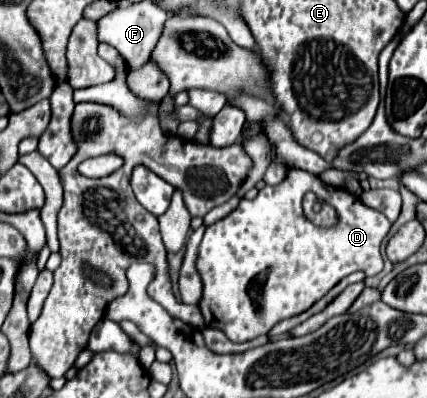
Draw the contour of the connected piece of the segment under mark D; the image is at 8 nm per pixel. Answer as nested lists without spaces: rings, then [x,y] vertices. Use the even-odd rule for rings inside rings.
[[[287,168],[287,176],[283,182],[265,186],[253,200],[243,198],[229,216],[207,226],[197,258],[197,270],[203,278],[203,298],[199,302],[203,318],[207,326],[221,328],[231,342],[247,342],[257,336],[269,334],[269,330],[277,322],[309,310],[349,272],[363,270],[367,276],[379,274],[383,270],[381,242],[389,234],[389,230],[391,222],[381,212],[365,206],[349,190],[329,186],[319,176],[307,170]],[[309,190],[319,192],[325,202],[339,202],[337,226],[319,228],[305,218],[301,200]]]

